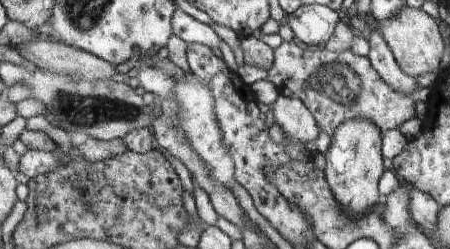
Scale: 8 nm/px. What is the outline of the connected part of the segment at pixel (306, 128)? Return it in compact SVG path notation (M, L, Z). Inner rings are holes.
M280 94L271 109L276 125L283 131L287 140L307 145L308 142L318 139L321 126L306 103L298 98Z

